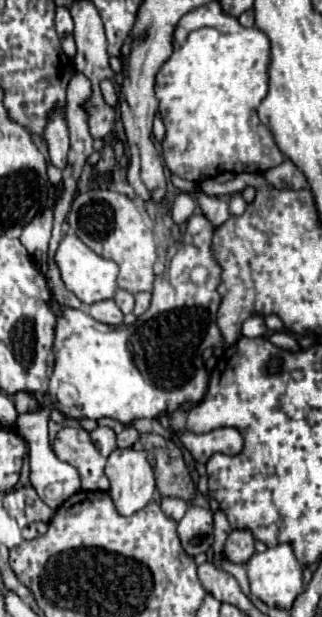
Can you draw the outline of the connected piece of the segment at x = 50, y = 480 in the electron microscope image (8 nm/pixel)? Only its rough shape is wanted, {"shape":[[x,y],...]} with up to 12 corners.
{"shape":[[51,404],[20,414],[30,484],[56,510],[80,490],[78,470],[48,440]]}

